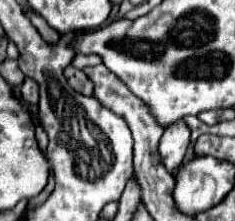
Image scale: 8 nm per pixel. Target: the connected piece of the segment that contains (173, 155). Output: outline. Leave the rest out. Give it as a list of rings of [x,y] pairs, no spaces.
[[[182,120],[168,126],[168,130],[160,138],[160,146],[158,146],[160,158],[168,172],[172,172],[174,168],[178,168],[182,164],[188,144],[190,144],[190,130]]]

